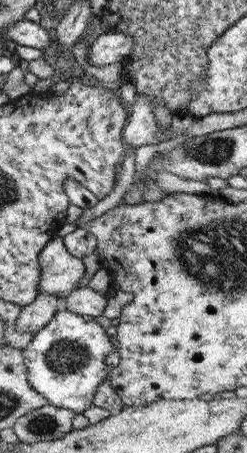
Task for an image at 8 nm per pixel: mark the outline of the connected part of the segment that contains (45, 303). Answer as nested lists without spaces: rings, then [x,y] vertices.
[[[39,293],[35,299],[21,309],[17,327],[21,333],[24,330],[32,330],[36,333],[46,326],[55,314],[62,308],[63,301],[58,295],[49,295],[49,293]]]

